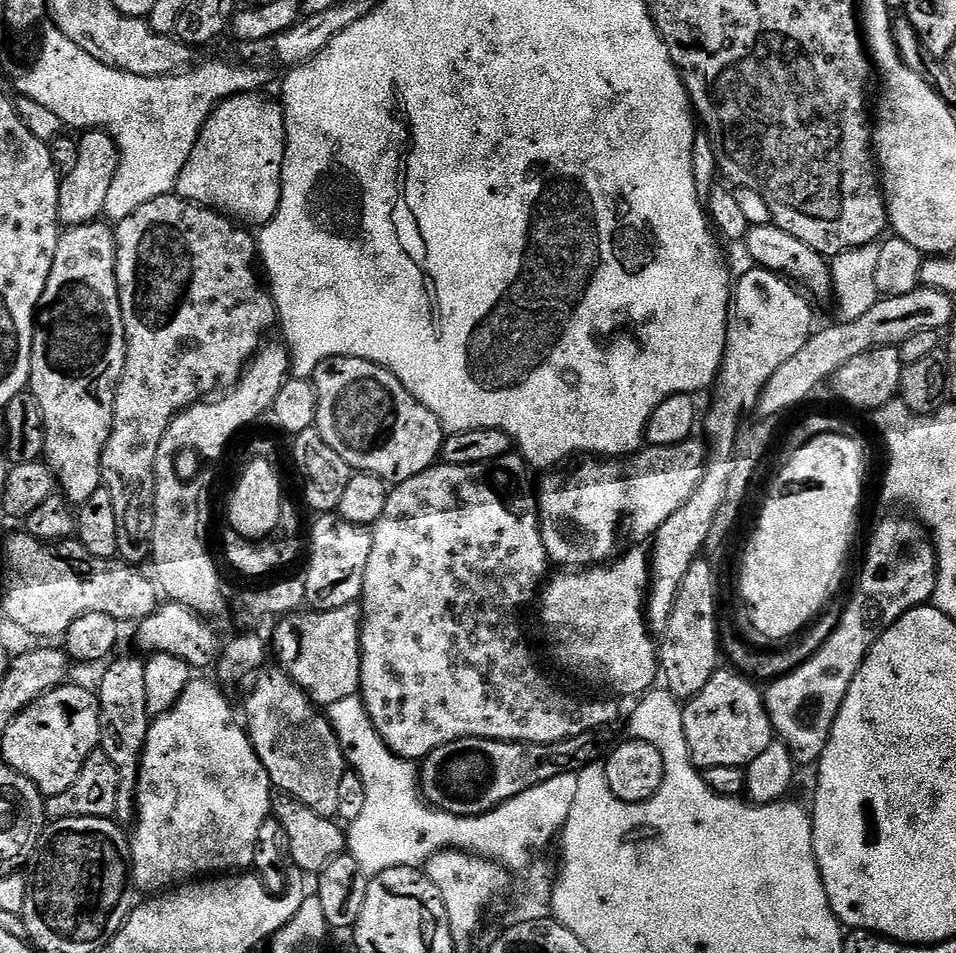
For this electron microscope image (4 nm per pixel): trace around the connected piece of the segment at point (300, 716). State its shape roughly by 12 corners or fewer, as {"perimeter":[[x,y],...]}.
{"perimeter":[[283,668],[261,671],[247,734],[273,785],[335,817],[331,720]]}

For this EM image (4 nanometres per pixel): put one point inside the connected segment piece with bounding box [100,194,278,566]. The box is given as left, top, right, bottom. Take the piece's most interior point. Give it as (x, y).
(195, 313)

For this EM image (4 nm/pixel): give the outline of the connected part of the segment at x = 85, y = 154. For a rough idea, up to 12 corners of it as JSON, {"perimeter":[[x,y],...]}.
{"perimeter":[[88,130],[60,182],[60,223],[104,216],[120,165],[107,130]]}

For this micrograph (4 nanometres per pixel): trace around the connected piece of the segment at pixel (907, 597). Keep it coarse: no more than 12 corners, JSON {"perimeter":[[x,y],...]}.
{"perimeter":[[873,530],[840,625],[767,685],[797,765],[815,765],[874,642],[935,597],[936,545]]}

